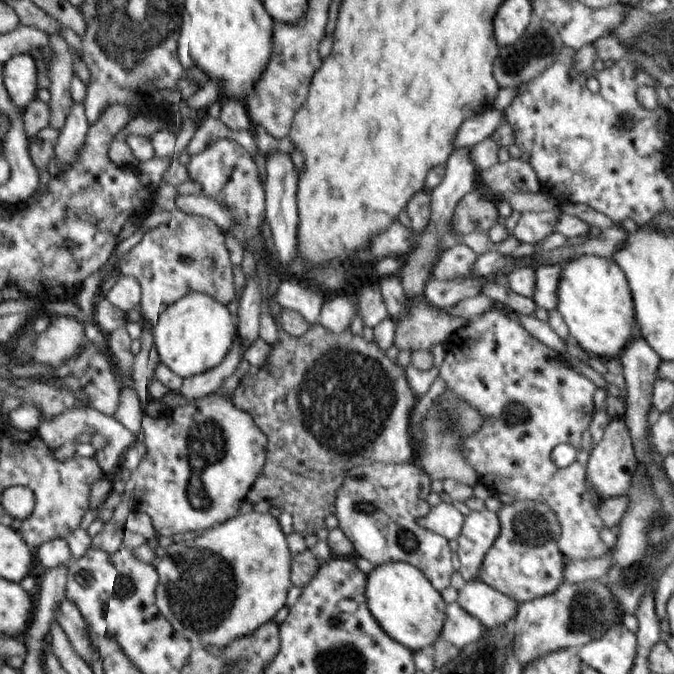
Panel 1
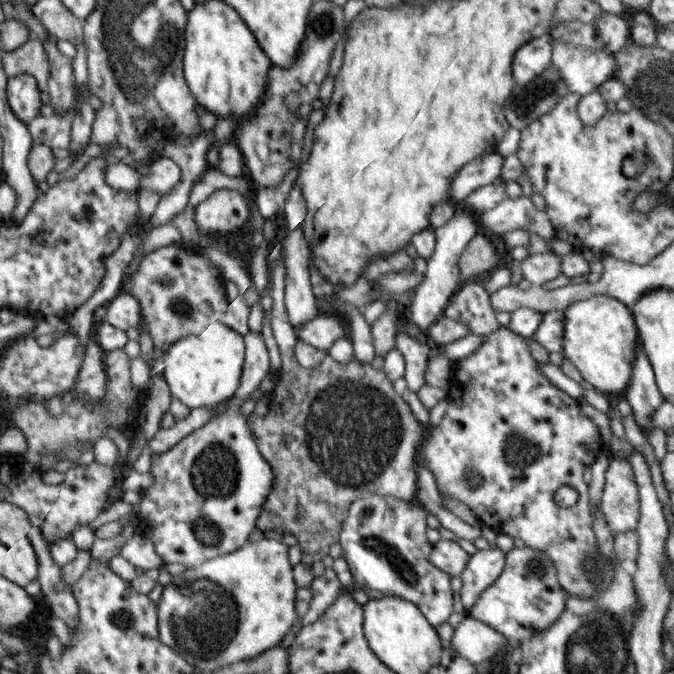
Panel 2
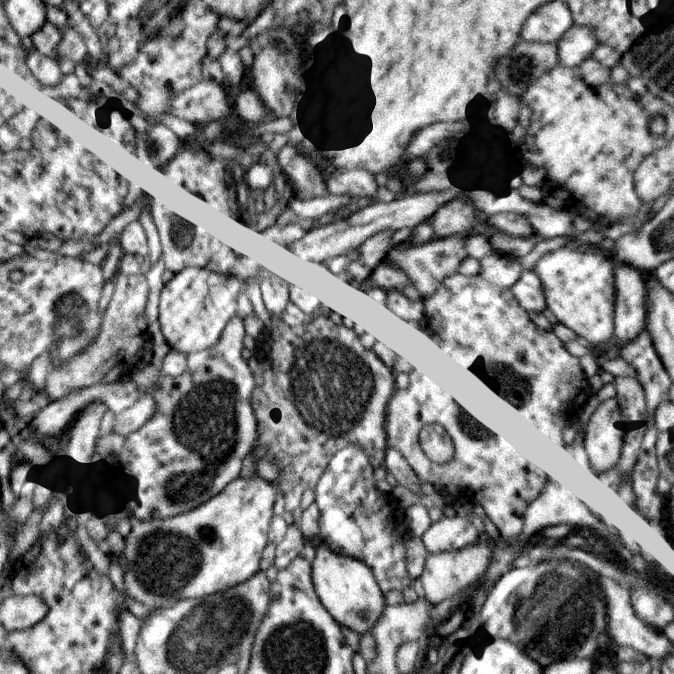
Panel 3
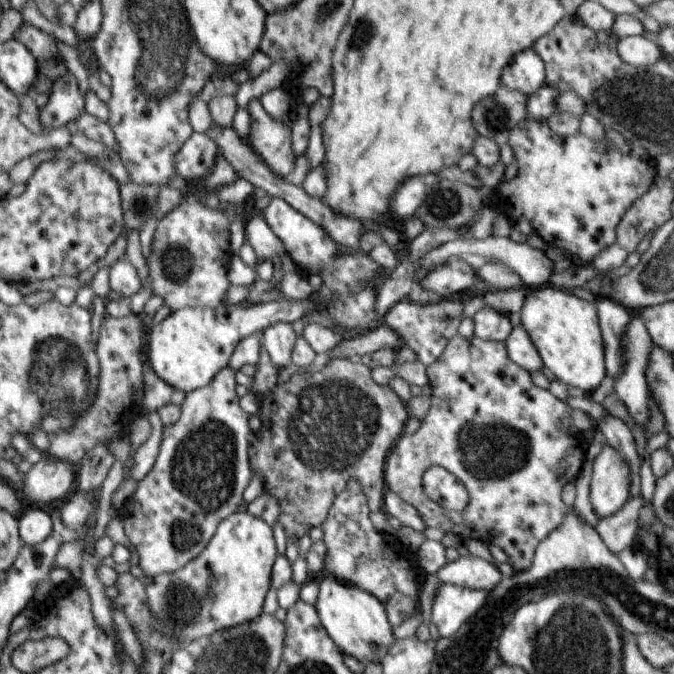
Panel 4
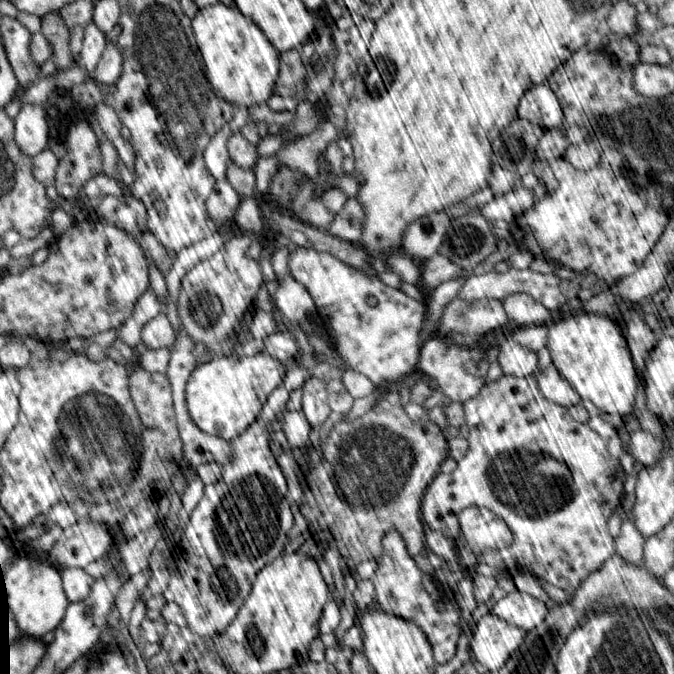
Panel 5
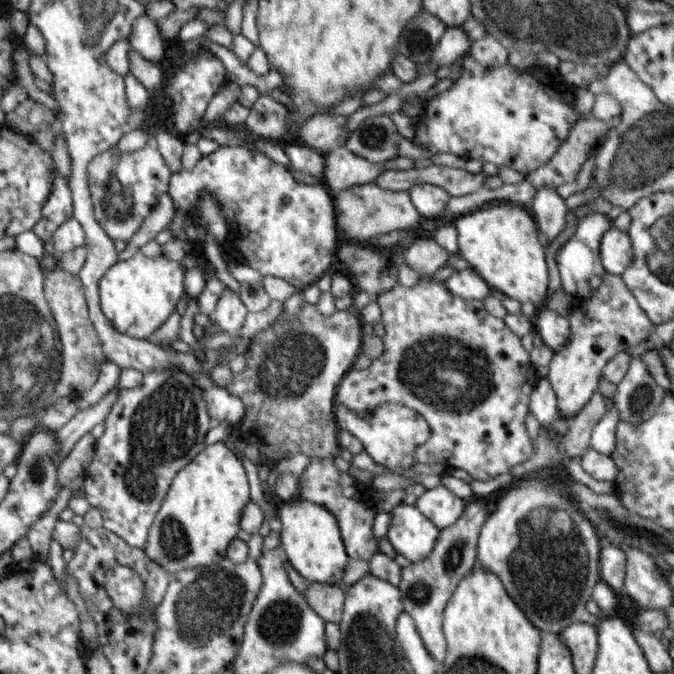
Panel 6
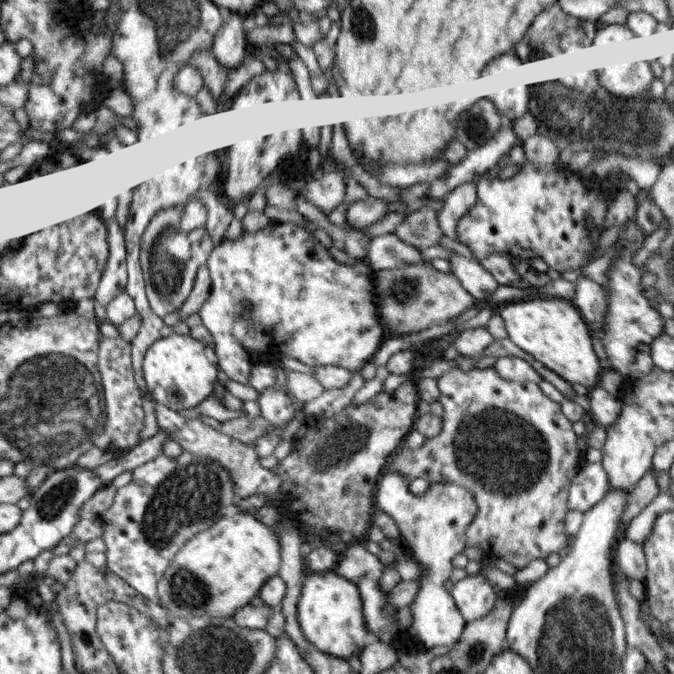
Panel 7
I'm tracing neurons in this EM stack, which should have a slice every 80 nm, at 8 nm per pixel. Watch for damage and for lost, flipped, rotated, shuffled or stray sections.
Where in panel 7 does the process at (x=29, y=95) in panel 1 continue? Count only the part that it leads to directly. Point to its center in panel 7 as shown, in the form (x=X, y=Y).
(x=3, y=63)

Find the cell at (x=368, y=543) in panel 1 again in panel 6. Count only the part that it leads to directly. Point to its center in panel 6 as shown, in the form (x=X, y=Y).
(x=321, y=482)

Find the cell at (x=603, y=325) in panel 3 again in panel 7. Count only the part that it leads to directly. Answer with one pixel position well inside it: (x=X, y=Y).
(x=553, y=332)

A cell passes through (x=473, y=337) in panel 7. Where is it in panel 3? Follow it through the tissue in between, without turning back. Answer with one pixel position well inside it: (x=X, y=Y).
(x=500, y=271)

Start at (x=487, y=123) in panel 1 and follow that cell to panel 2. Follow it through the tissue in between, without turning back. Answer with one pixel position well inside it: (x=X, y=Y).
(x=487, y=169)

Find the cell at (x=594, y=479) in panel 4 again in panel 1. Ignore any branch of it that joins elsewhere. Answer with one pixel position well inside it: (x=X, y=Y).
(x=612, y=463)

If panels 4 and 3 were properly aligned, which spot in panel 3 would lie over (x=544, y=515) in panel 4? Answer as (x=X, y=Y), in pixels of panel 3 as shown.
(x=528, y=478)

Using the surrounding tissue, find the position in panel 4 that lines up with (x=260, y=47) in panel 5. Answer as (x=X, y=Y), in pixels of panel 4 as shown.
(x=242, y=0)

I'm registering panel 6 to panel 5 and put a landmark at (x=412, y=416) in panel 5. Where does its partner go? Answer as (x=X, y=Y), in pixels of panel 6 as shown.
(x=329, y=313)

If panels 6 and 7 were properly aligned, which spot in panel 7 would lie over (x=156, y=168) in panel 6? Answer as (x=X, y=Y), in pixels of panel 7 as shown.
(x=203, y=245)

